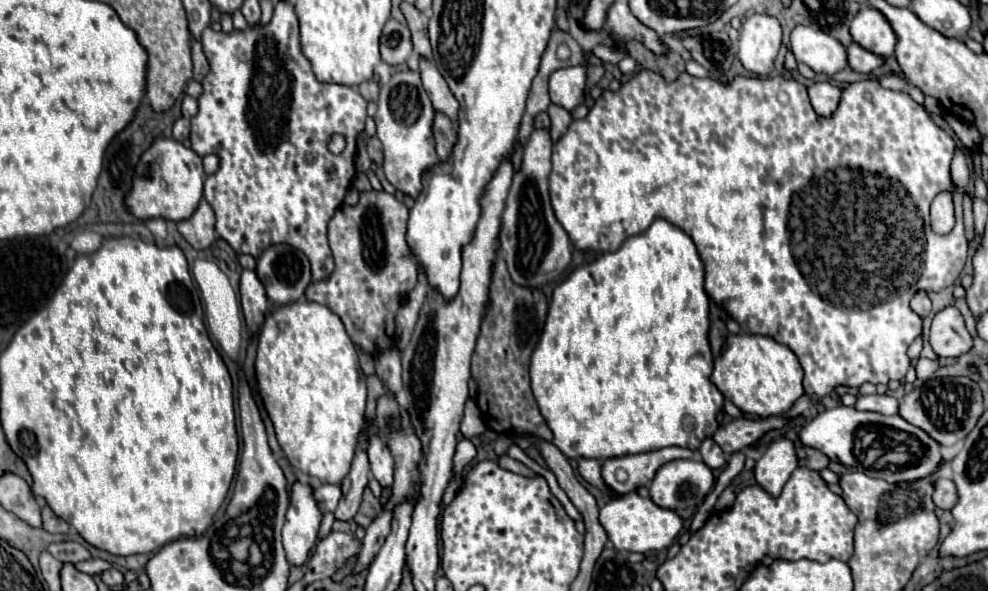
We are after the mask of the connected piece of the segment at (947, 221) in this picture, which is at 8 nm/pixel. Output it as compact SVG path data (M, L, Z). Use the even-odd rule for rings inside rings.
M940 192L930 206L930 222L936 234L948 234L954 228L952 192Z

